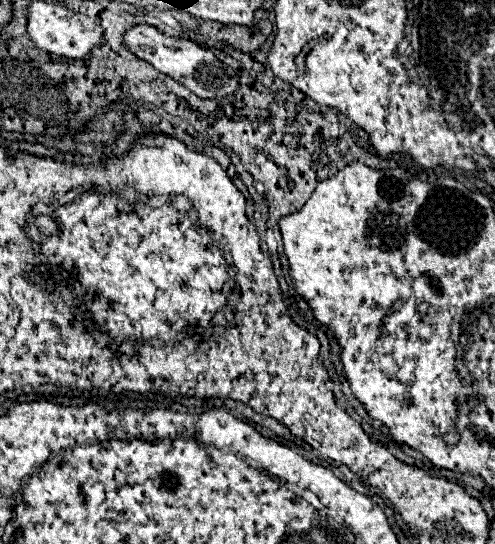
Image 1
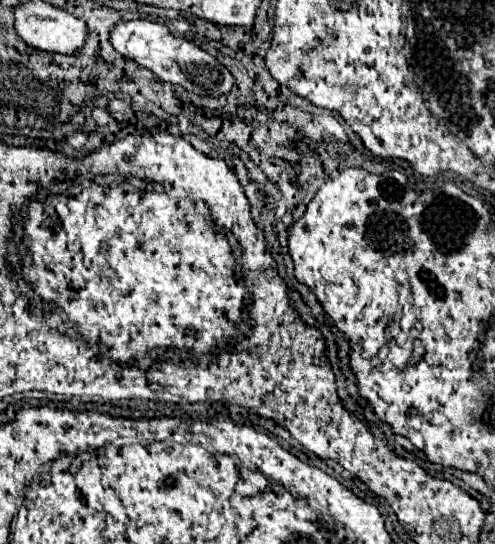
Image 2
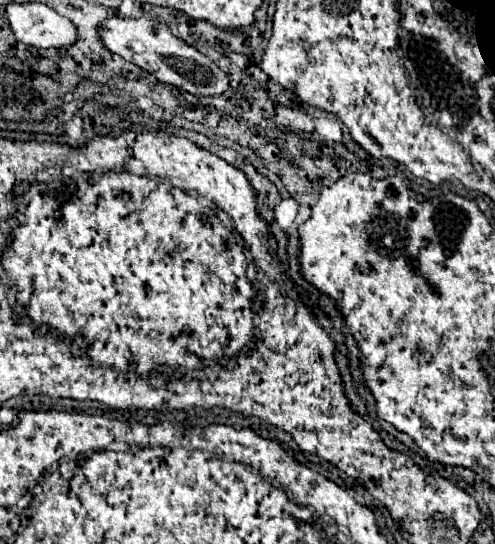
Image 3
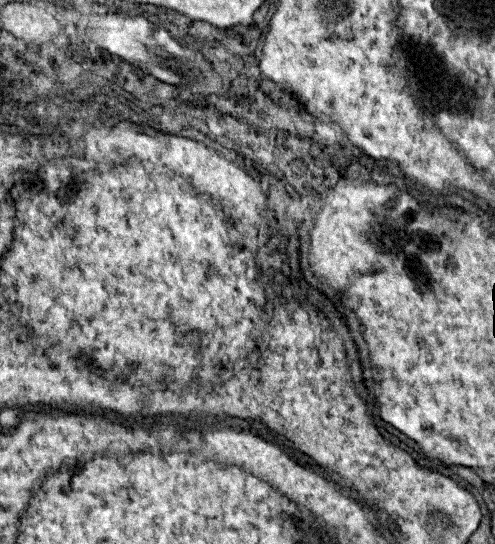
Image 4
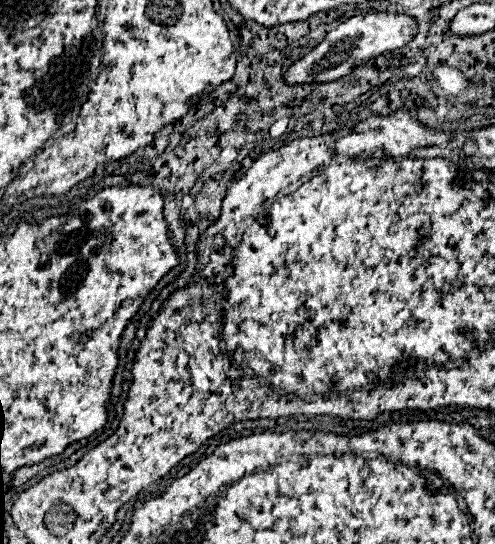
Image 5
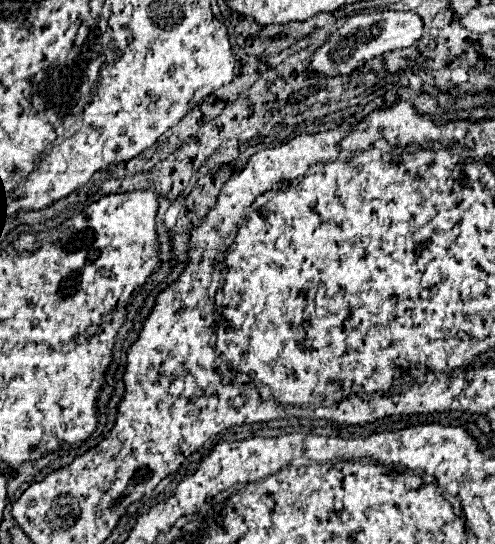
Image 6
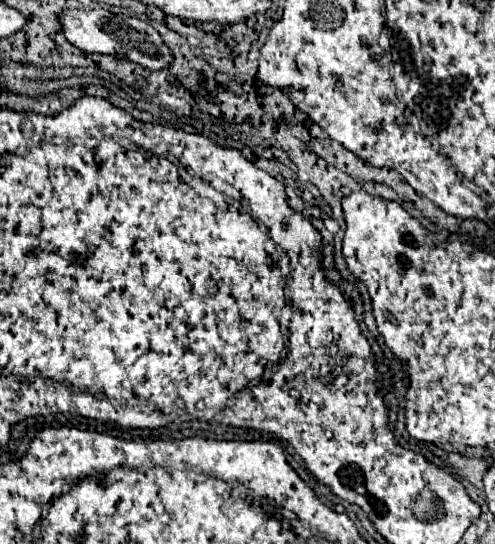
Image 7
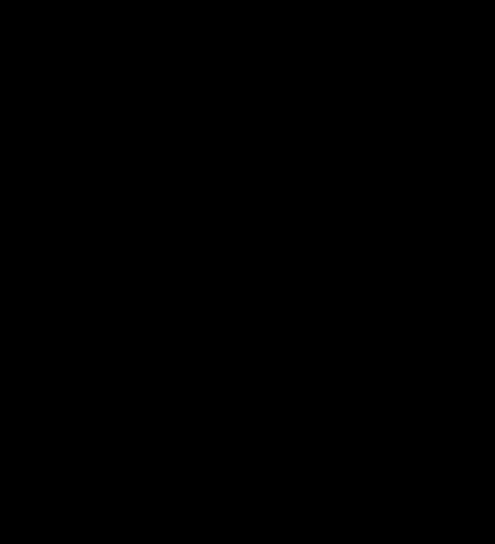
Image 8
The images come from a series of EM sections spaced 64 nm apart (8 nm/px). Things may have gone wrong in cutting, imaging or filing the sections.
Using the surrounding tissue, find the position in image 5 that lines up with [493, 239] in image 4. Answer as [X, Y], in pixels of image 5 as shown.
[1, 239]

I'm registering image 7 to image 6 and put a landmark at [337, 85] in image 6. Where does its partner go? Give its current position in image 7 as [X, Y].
[157, 85]

